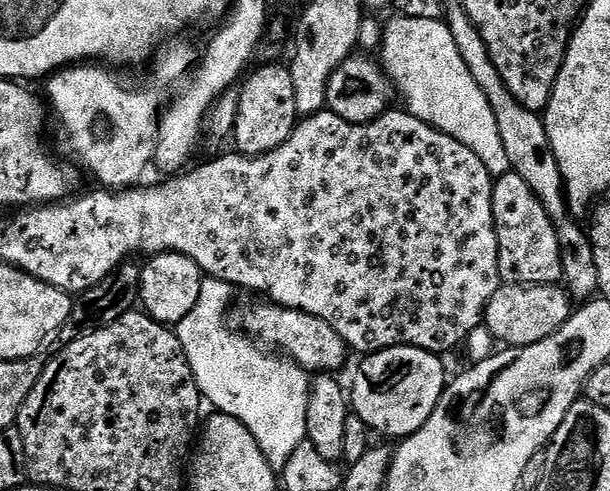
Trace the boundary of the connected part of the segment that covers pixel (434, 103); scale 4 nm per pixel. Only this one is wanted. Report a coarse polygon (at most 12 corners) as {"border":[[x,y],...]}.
{"border":[[442,18],[382,28],[407,114],[512,170],[493,109]]}

